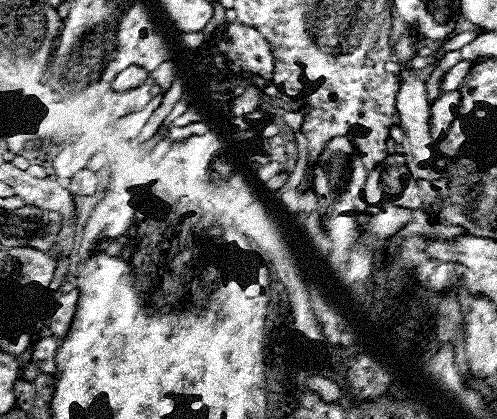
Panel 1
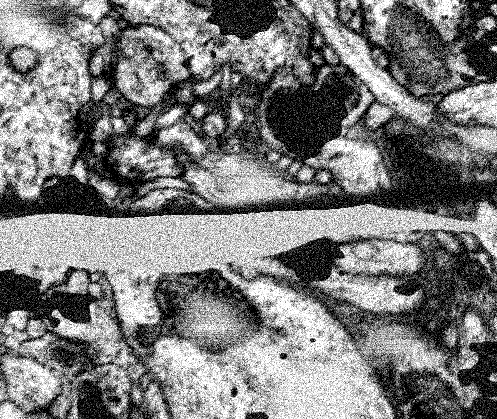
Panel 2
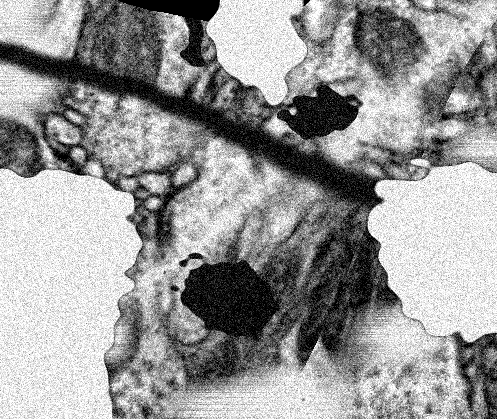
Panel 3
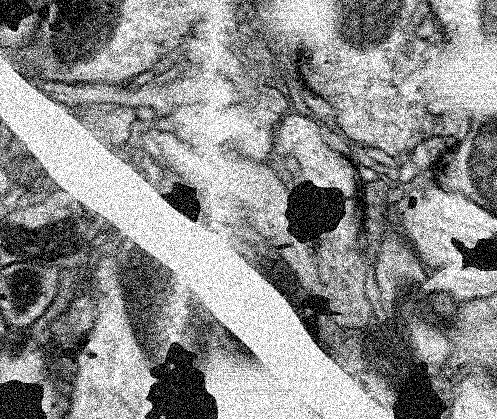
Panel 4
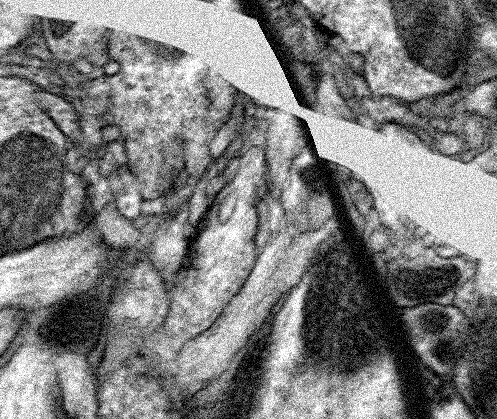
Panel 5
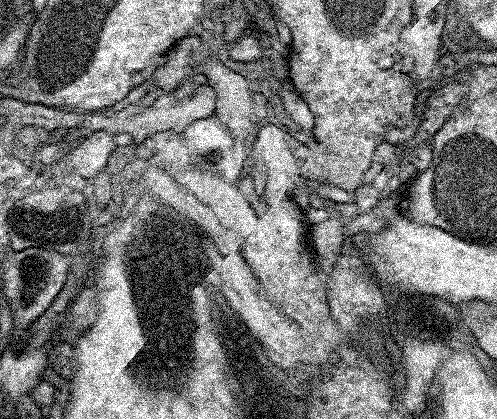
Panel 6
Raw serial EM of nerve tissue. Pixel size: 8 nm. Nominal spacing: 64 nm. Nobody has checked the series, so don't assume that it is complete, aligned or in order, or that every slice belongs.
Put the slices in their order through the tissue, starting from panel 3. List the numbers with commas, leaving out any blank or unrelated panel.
3, 4, 6, 5, 1, 2

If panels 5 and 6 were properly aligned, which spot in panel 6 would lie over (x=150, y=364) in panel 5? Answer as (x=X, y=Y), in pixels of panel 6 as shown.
(x=341, y=354)

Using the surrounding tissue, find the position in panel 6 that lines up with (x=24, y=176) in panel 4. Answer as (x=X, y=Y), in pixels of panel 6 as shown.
(x=37, y=162)

